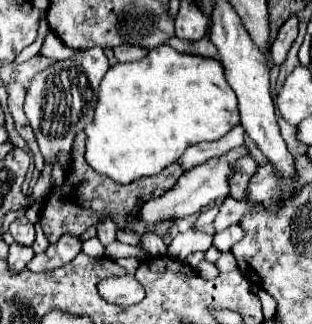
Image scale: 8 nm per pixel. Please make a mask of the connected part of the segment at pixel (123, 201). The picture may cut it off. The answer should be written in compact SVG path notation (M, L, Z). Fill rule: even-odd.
M80 132L76 138L74 138L74 146L72 146L72 156L74 156L74 162L72 162L72 168L66 172L66 180L62 184L62 188L58 186L56 190L52 190L52 194L48 196L46 204L44 204L44 212L40 216L40 222L42 222L42 228L44 228L44 234L48 236L50 242L58 242L60 236L64 234L72 234L72 236L80 236L86 228L90 228L92 224L98 222L98 218L102 216L104 210L110 210L114 214L114 222L120 226L120 228L130 228L134 230L138 236L142 236L144 232L156 232L160 236L168 234L168 230L174 226L174 222L162 222L158 226L146 226L146 222L138 222L138 218L134 218L132 222L126 222L126 214L132 210L132 206L136 204L136 198L142 196L144 200L150 200L150 198L156 198L156 196L162 196L162 192L170 190L174 186L174 182L182 176L182 168L174 162L172 166L168 166L166 170L162 170L160 174L156 176L150 176L150 178L142 178L140 182L134 182L130 186L122 186L110 178L106 178L104 174L98 174L94 170L90 170L90 166L86 166L86 160L84 160L84 138L86 134Z

